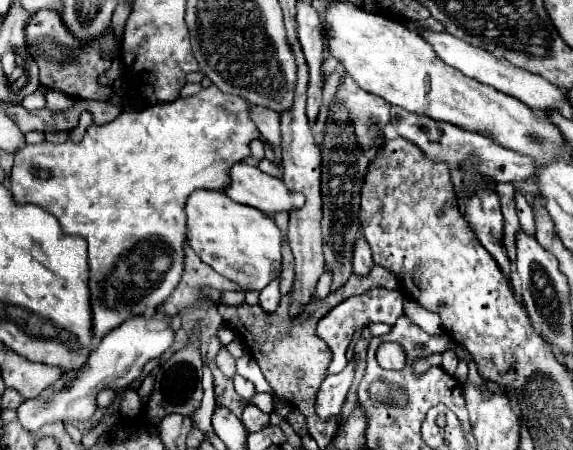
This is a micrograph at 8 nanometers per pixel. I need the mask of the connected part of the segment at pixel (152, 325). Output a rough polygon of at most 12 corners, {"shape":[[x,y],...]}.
{"shape":[[164,313],[128,319],[16,411],[26,429],[96,413],[174,341]]}

